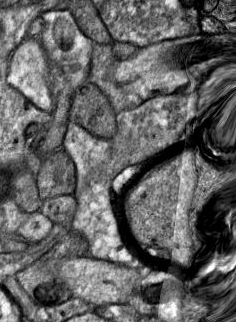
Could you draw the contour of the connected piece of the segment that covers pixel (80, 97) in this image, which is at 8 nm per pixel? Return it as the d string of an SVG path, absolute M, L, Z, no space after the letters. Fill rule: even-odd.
M87 80L74 92L69 120L78 123L92 135L103 139L112 139L117 130L117 116L109 98L95 83Z

